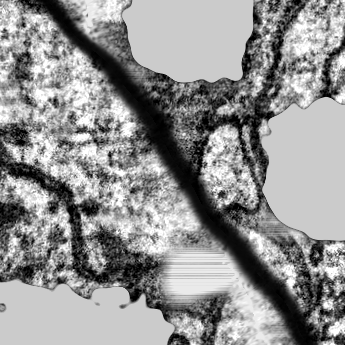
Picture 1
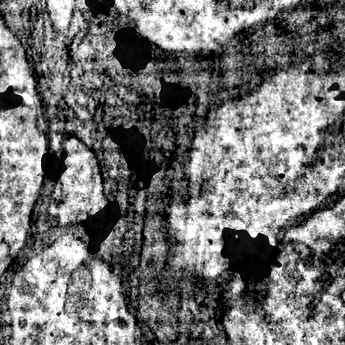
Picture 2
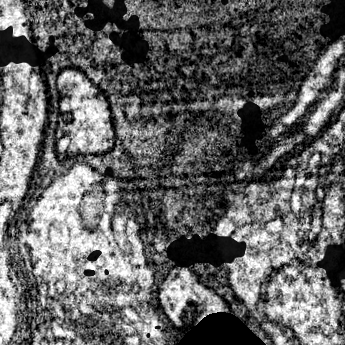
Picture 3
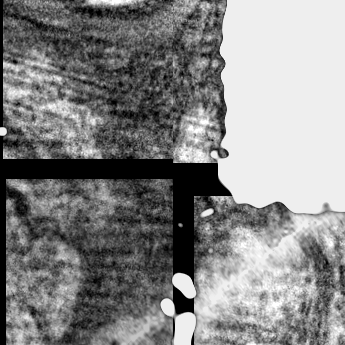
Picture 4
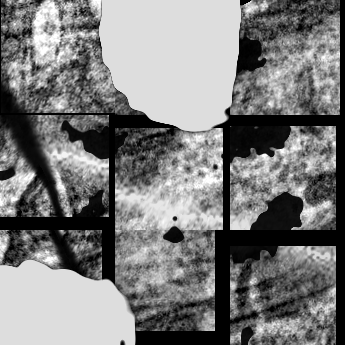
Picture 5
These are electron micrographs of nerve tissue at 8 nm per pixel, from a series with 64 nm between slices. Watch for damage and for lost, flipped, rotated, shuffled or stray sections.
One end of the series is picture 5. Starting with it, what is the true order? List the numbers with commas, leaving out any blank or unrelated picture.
5, 1, 2, 4, 3

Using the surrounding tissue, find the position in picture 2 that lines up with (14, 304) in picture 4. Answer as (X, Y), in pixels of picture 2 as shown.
(284, 332)

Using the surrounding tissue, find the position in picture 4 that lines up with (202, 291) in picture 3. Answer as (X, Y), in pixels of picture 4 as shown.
(105, 328)

